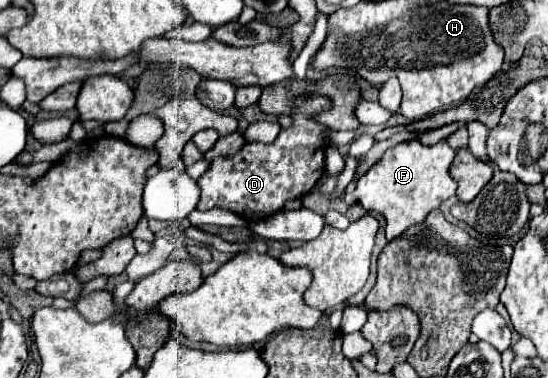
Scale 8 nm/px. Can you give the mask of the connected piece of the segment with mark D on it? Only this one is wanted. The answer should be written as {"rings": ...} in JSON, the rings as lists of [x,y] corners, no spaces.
{"rings":[[[310,96],[304,98],[304,102],[300,100],[298,110],[292,116],[294,124],[288,130],[282,130],[272,144],[248,142],[236,156],[230,158],[232,174],[224,174],[224,158],[216,158],[198,178],[198,186],[202,190],[198,210],[226,208],[240,214],[248,222],[256,222],[280,212],[286,200],[308,194],[324,172],[324,136],[328,134],[328,128],[314,122],[314,114],[318,114],[322,108],[330,108],[330,102],[326,102],[322,96]]]}

